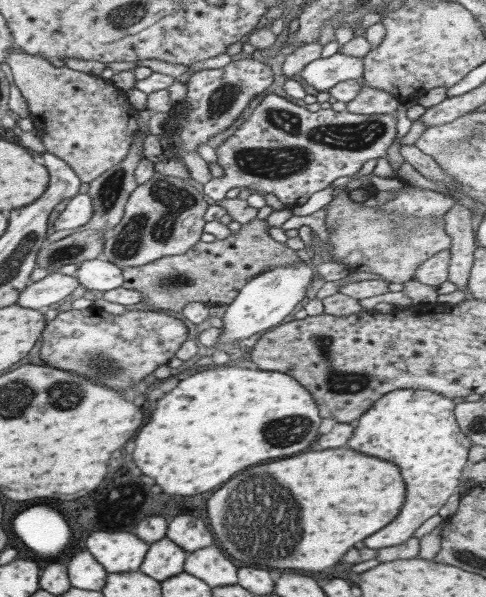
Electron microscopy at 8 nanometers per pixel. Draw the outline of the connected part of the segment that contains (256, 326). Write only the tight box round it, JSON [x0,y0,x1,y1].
[218,260,317,342]

